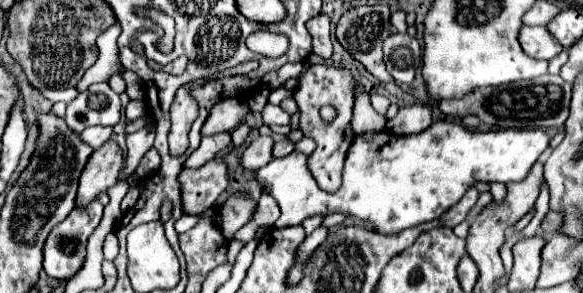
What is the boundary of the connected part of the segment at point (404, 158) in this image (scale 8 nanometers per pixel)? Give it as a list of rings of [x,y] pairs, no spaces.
[[[434,122],[430,128],[426,128],[420,134],[406,134],[398,136],[394,132],[378,132],[372,140],[366,140],[362,136],[356,136],[352,142],[344,172],[342,172],[342,186],[336,192],[322,190],[310,168],[308,168],[308,156],[294,150],[292,154],[284,156],[282,160],[274,158],[266,166],[262,166],[256,172],[258,182],[276,198],[280,204],[280,218],[274,222],[276,228],[288,228],[302,224],[310,216],[328,216],[328,214],[344,214],[358,220],[368,220],[374,230],[380,234],[394,234],[402,232],[406,228],[432,222],[440,218],[448,208],[452,208],[468,188],[472,188],[476,182],[518,182],[524,180],[532,164],[538,160],[538,156],[548,148],[550,136],[544,130],[494,130],[494,132],[478,132],[470,130],[458,122]]]

